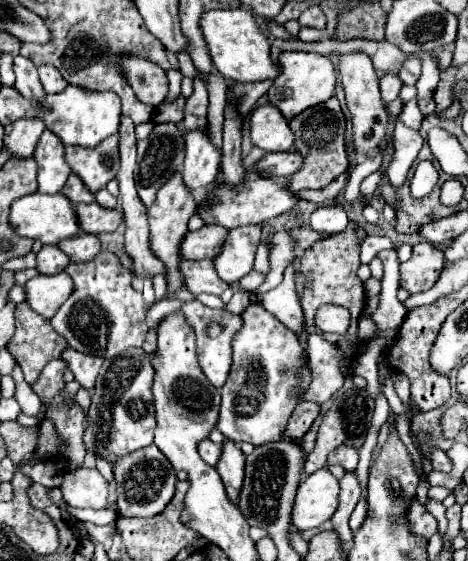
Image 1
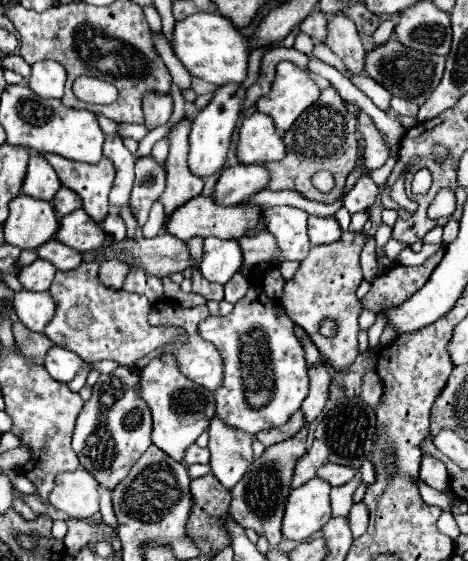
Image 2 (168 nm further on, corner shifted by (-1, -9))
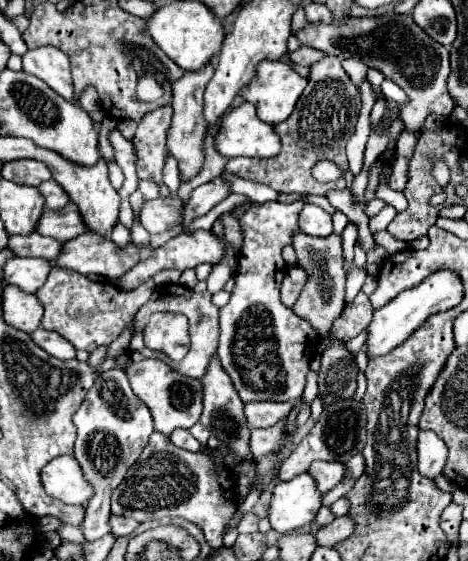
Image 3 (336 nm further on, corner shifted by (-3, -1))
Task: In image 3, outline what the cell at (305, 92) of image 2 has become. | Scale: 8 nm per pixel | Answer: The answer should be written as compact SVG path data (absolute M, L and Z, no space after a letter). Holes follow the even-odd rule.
M263 60L263 62L259 62L255 80L251 80L251 84L247 84L247 88L243 88L243 92L241 92L239 96L245 98L247 102L255 104L257 116L259 116L263 122L275 126L275 124L287 120L287 116L293 112L295 102L299 100L305 84L307 84L307 80L305 80L303 76L299 76L297 72L293 72L293 68L291 68L287 62Z

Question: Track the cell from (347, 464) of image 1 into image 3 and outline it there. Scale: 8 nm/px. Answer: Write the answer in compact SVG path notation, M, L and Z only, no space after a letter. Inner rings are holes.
M317 460L315 464L311 464L309 474L315 478L315 484L317 484L319 492L325 494L343 480L345 466L339 464L339 462L321 462L321 460Z

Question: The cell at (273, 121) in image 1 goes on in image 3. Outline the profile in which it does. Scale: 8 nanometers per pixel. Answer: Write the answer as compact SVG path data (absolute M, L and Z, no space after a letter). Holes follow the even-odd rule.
M243 102L221 118L221 126L215 134L215 150L227 158L271 158L281 150L281 142L273 126L257 118L255 106Z

